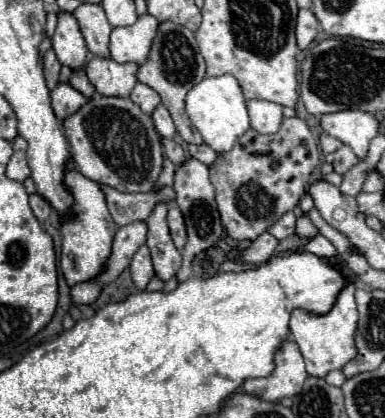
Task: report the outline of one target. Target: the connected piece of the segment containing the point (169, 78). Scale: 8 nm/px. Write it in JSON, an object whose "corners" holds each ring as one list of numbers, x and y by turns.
{"corners":[[169,21,161,23,159,33,157,33,157,37,153,41,153,47,151,47,149,59,147,59,145,65,139,67,137,77,139,77,141,83,153,87,161,95,163,105,169,109,179,135,183,137,185,143,193,143,193,145,201,145,203,139,201,139,199,131,191,125,191,121,185,113,185,95,205,75,207,75,205,73,205,61,197,51,197,41,195,41,193,31,189,31,189,29,185,29,183,25,177,25,177,23,169,23]]}

